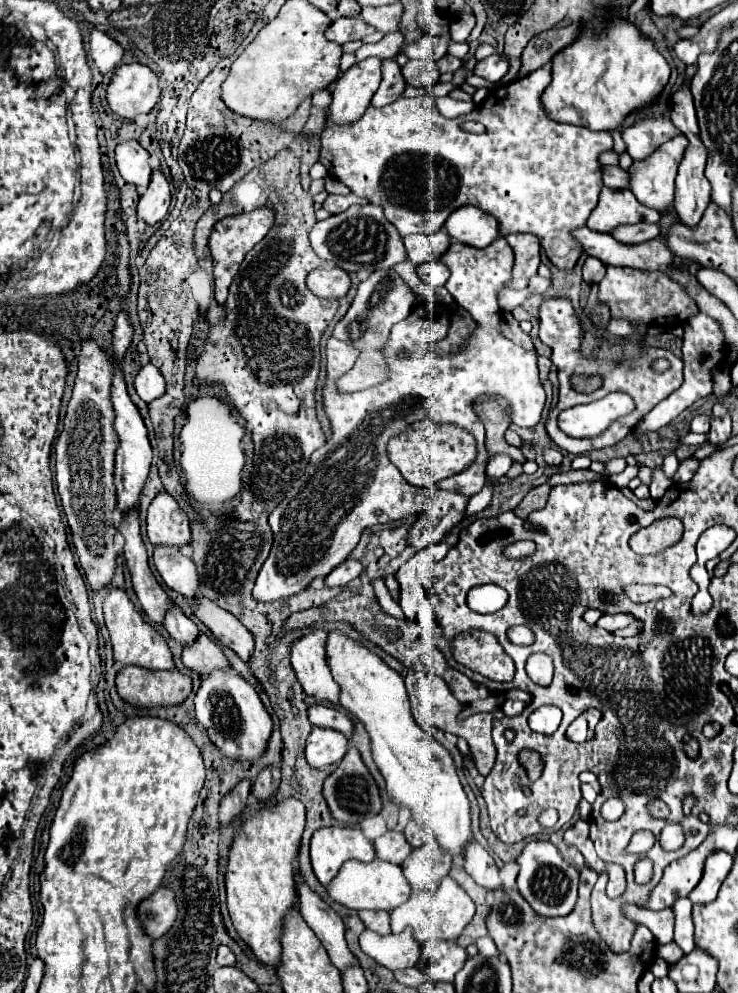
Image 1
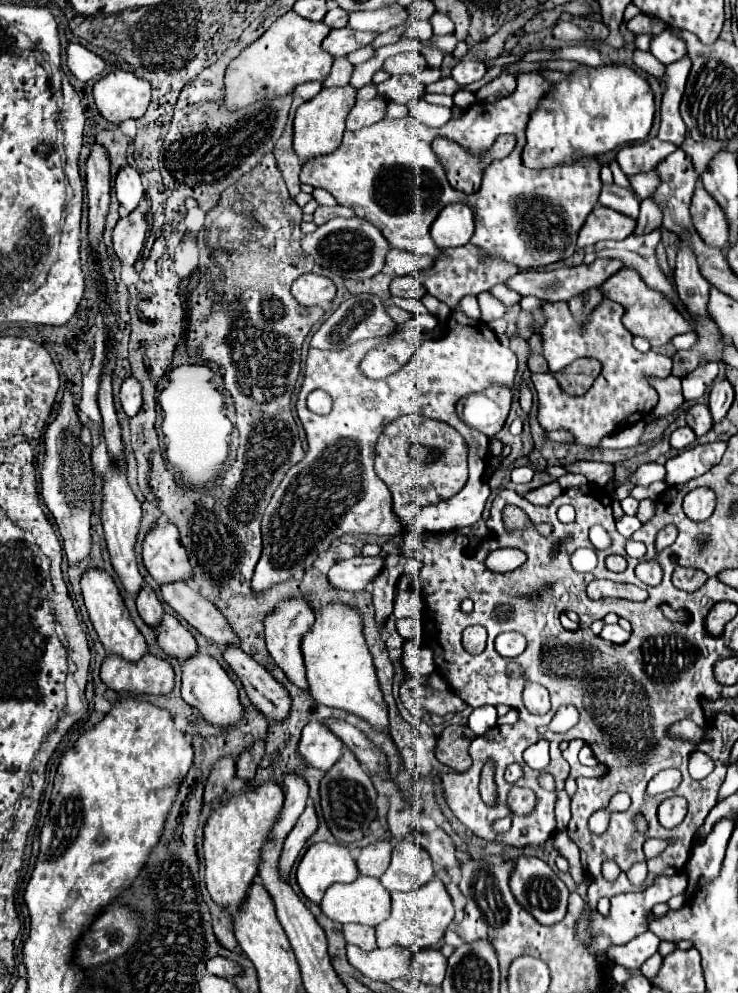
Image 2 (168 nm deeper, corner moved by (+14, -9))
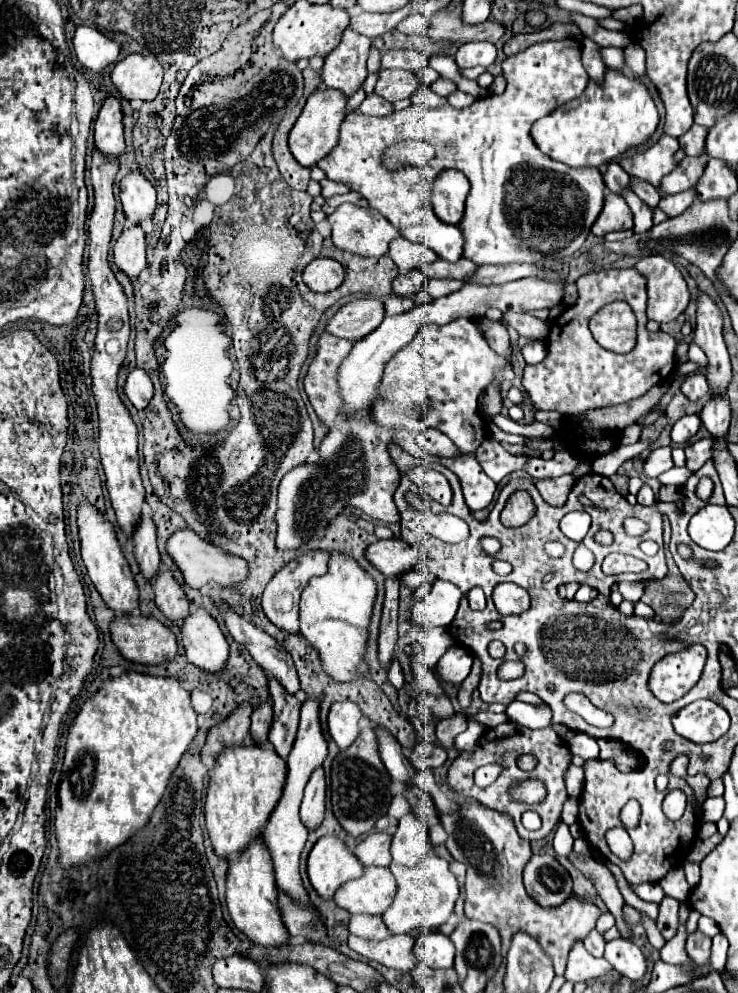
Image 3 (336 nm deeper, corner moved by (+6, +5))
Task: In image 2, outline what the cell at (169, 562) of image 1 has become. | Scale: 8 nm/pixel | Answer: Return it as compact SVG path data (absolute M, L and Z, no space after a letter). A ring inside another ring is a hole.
M185 581L177 583L161 583L161 595L169 607L173 607L189 625L193 625L199 633L213 639L217 645L237 643L233 631L229 629L229 623L217 611L213 603L203 599L199 593L189 589Z

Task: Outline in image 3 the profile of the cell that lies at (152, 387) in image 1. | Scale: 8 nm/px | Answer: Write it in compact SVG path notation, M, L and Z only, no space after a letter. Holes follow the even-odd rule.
M133 369L129 373L123 391L137 411L143 411L149 405L149 401L153 399L153 383L143 369Z

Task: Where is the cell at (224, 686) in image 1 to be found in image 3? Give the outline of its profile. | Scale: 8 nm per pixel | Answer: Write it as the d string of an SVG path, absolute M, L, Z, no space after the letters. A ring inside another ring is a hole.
M191 607L181 625L183 647L189 663L205 673L219 673L229 655L229 645L221 633L219 623L203 607Z

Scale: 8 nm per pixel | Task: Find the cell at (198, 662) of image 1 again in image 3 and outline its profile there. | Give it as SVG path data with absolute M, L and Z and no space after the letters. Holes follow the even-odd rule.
M161 567L157 571L153 589L155 589L155 603L163 611L163 615L173 623L181 623L189 613L189 599L185 597L185 591L175 581L169 569Z

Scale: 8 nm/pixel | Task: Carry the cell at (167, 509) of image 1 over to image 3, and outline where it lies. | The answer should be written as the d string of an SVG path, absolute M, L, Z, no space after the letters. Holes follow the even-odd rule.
M179 529L177 533L173 533L167 541L167 551L175 559L177 567L181 569L185 583L193 589L201 589L207 583L217 583L219 587L235 587L241 581L245 581L247 571L249 571L249 565L245 559L231 555L231 553L225 553L221 547L217 547L209 541L203 541L191 529Z

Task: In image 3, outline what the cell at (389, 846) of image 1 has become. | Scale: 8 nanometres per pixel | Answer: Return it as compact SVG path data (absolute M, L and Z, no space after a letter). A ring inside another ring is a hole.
M373 833L367 839L363 839L355 849L353 855L359 859L361 865L381 865L389 867L391 853L389 853L391 837L385 833Z

